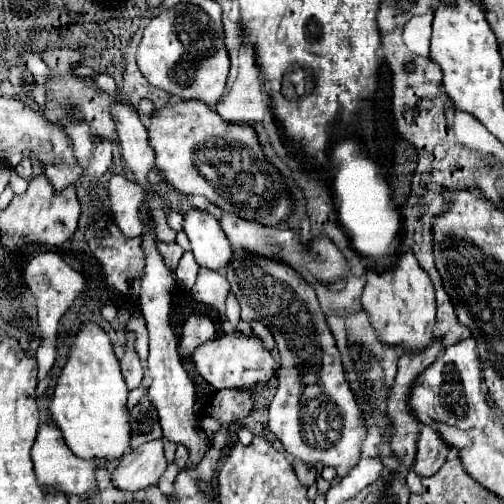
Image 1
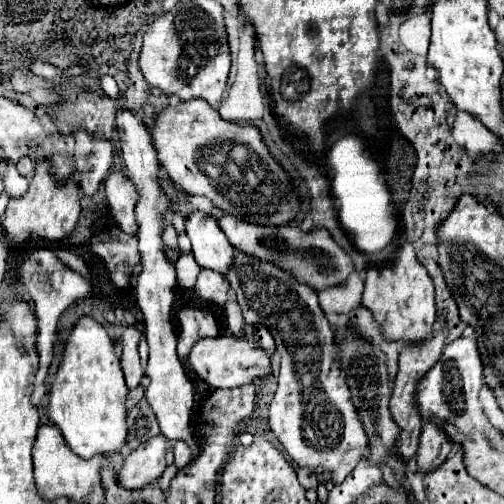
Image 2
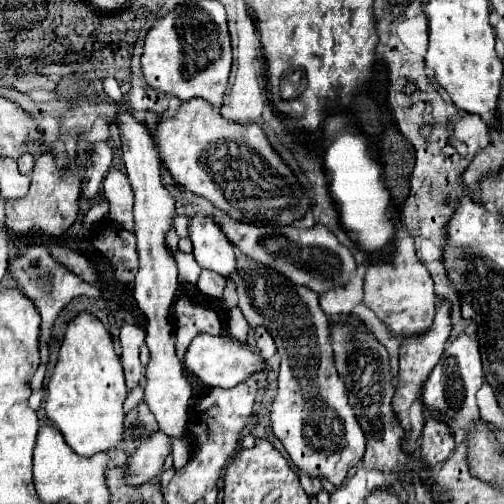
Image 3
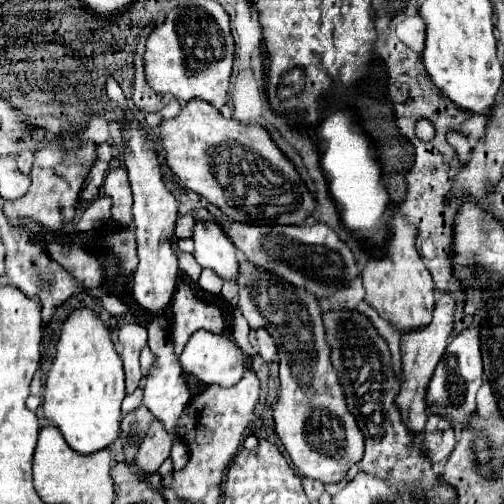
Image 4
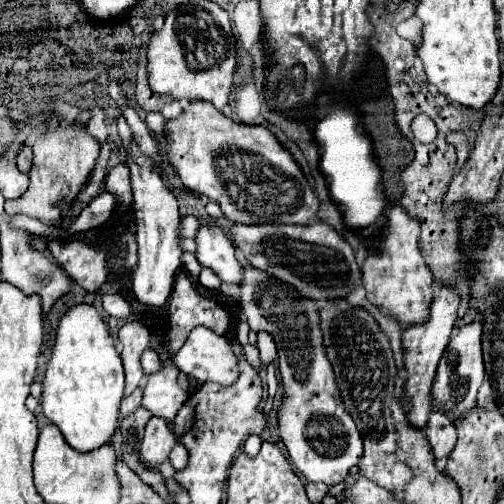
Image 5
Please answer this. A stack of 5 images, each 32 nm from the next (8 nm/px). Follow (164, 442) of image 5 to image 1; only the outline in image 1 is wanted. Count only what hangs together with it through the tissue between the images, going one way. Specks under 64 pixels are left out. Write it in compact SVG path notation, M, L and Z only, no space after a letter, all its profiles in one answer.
M158 438L126 454L118 468L112 472L112 482L116 484L116 488L136 492L156 484L164 470L166 470L164 440Z

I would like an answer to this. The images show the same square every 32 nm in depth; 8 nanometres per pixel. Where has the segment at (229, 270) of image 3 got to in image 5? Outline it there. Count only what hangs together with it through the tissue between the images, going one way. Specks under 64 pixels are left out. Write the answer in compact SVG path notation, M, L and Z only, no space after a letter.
M200 226L196 236L196 258L202 266L212 268L226 284L240 284L244 268L234 256L234 244L218 226Z

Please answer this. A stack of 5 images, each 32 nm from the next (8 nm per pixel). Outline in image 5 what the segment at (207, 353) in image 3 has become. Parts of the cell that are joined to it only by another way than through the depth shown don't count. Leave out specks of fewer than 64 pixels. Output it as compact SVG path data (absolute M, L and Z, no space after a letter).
M196 326L190 336L186 338L184 346L172 356L172 364L184 372L186 376L196 378L198 382L216 382L216 384L232 384L238 376L238 368L236 368L236 350L232 346L232 342L216 332L212 332L210 328L204 326Z

